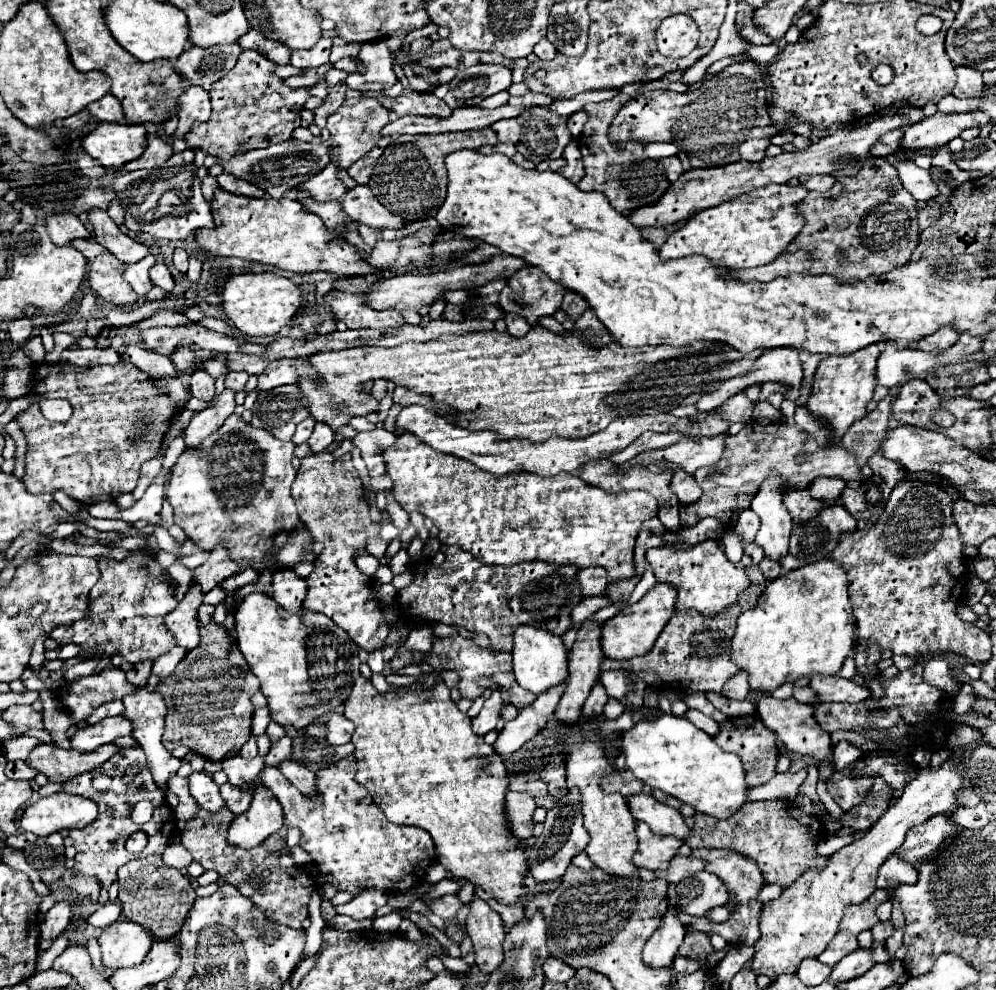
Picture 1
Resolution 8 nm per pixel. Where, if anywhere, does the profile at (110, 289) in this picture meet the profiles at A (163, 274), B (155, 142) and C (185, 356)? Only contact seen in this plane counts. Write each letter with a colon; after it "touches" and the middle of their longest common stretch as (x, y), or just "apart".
A: apart
B: apart
C: apart

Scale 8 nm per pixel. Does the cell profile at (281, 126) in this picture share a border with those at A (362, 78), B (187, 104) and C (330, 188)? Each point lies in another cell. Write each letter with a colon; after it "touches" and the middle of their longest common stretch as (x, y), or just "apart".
A: apart
B: touches (204, 120)
C: apart

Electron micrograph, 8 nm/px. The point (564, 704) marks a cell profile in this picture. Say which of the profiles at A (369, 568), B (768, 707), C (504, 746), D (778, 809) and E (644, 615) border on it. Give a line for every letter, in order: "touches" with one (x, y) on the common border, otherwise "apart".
A: apart
B: apart
C: touches (559, 699)
D: apart
E: touches (601, 634)

